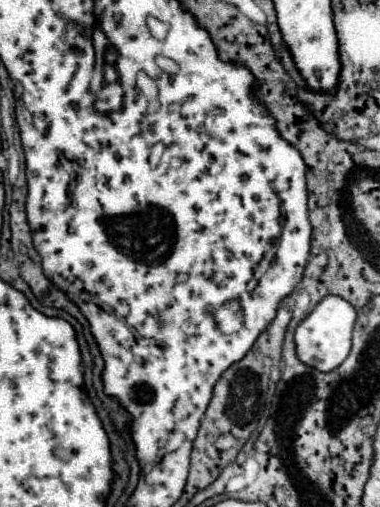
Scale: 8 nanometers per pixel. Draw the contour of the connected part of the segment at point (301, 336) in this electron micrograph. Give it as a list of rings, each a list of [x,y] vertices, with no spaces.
[[[327,295],[297,327],[295,331],[295,343],[297,343],[297,355],[303,363],[309,367],[315,367],[319,371],[333,371],[339,367],[345,357],[351,351],[351,333],[357,319],[355,307],[345,301],[339,295]]]

